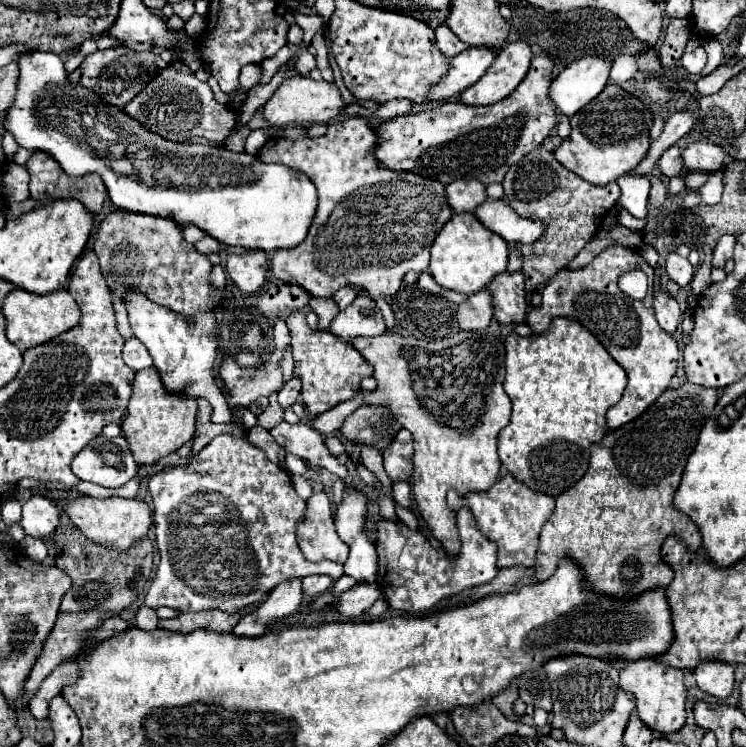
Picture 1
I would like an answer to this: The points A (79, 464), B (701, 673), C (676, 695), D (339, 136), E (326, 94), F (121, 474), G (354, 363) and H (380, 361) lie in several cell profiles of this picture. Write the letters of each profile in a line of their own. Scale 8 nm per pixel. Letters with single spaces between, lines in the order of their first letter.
A F
B
C
D
E
G
H

